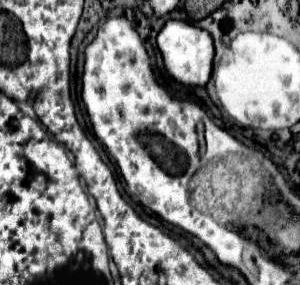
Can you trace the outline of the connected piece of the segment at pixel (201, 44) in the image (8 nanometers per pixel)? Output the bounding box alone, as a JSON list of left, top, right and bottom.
[158,21,214,87]

